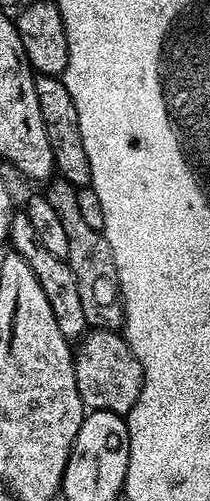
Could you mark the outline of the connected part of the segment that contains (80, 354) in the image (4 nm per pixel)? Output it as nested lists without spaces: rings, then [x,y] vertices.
[[[92,329],[80,338],[74,349],[76,386],[85,410],[101,409],[126,415],[138,403],[144,376],[142,367],[119,332]]]

